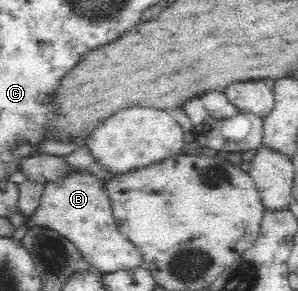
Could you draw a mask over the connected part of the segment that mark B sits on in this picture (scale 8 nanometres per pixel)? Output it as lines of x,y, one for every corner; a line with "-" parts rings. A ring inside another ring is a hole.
71,169
67,176
43,183
39,206
33,216
26,220
26,226
47,226
67,237
77,245
91,267
106,273
141,267
143,253
138,246
121,234
113,216
113,207
107,193
106,179
97,178
91,172

